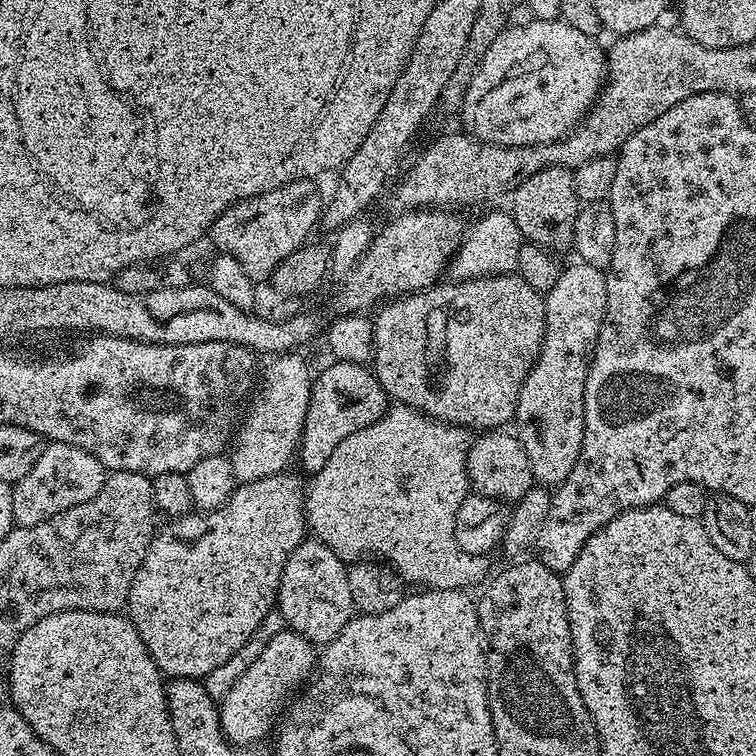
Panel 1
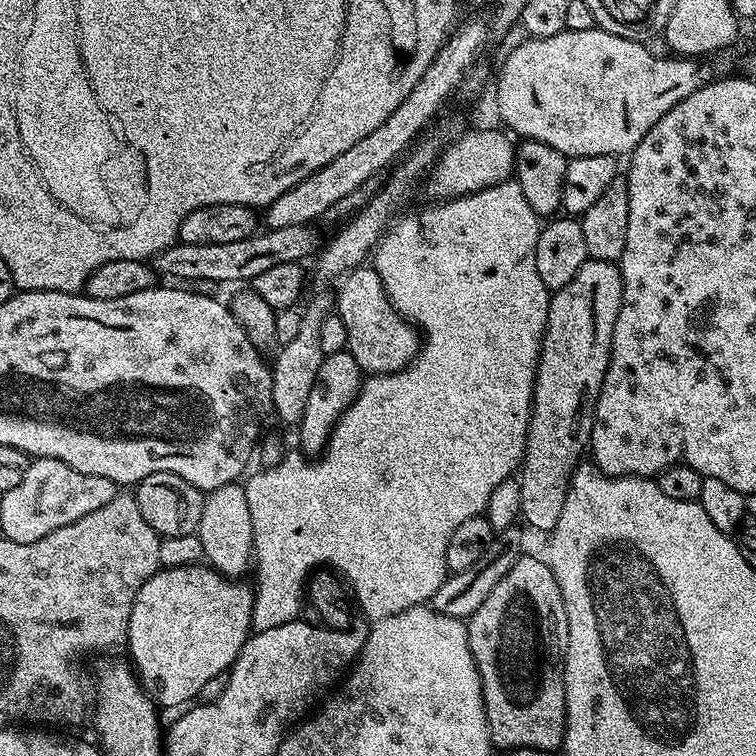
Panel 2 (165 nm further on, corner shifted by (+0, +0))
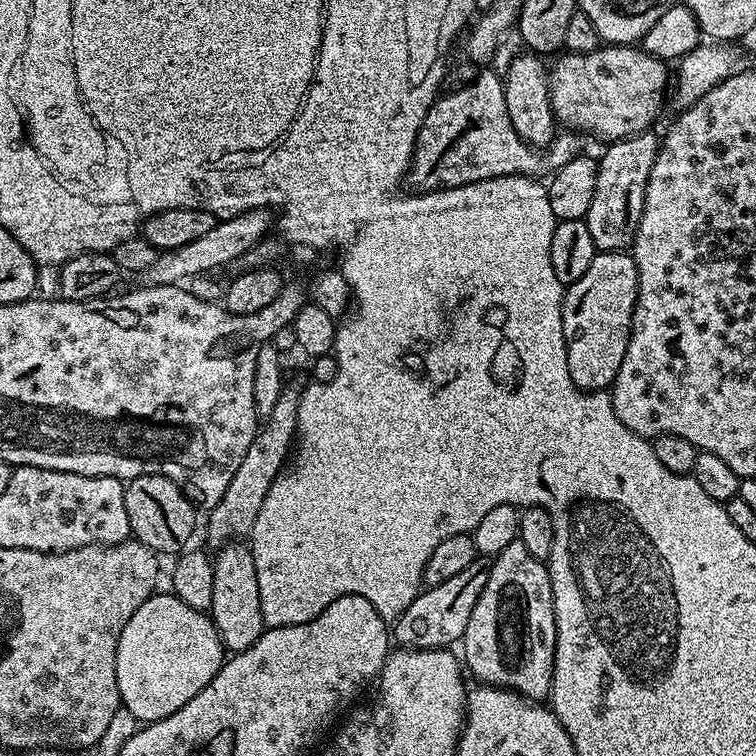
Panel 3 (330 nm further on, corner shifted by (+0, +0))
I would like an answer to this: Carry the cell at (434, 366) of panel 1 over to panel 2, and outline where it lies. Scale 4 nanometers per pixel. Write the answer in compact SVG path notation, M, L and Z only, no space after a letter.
M361 266L345 272L339 281L340 289L334 292L334 312L342 318L346 326L346 351L358 362L361 373L373 376L388 376L392 372L402 372L412 362L422 347L421 337L417 329L409 324L398 309L390 302L386 290L382 286L382 278L378 278L375 267Z

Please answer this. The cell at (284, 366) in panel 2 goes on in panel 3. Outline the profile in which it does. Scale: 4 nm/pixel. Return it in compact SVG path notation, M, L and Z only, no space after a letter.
M284 387L274 410L259 425L254 442L250 442L250 450L246 450L246 458L242 458L230 486L226 486L226 494L222 494L222 498L207 513L208 540L215 546L251 537L254 522L258 522L258 510L262 510L262 502L266 502L266 494L270 494L270 486L285 467L284 459L287 456L289 459L293 451L298 436L300 394L299 387Z

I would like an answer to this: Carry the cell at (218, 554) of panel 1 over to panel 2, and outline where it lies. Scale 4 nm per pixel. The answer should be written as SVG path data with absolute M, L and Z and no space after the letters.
M199 563L180 565L177 568L161 567L138 590L128 623L126 649L138 679L153 704L164 708L188 706L199 697L202 686L210 678L225 675L240 656L242 646L248 641L252 626L253 589L217 572L211 566Z

